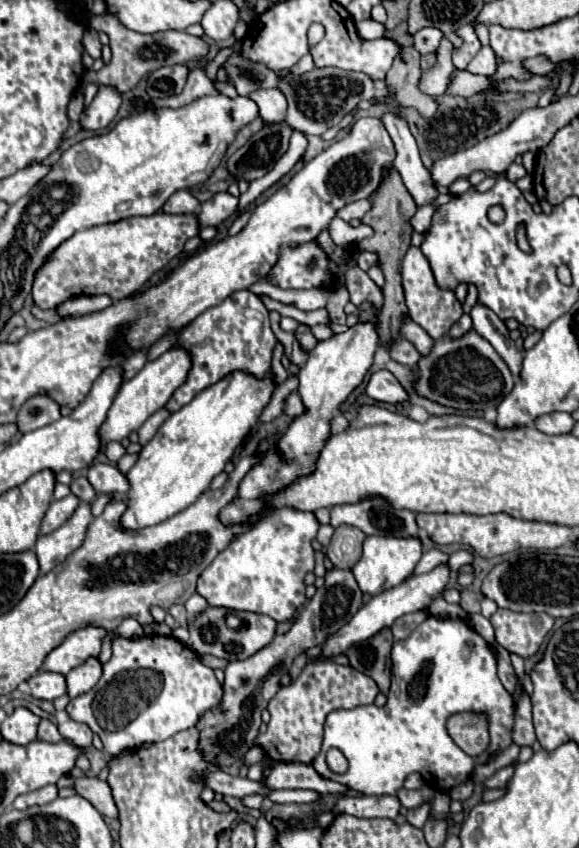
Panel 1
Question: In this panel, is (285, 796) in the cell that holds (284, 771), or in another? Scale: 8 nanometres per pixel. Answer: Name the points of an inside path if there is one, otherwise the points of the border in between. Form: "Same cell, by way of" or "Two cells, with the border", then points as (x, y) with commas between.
Two cells, with the border (272, 791), (282, 789), (305, 789), (312, 790), (322, 794)

